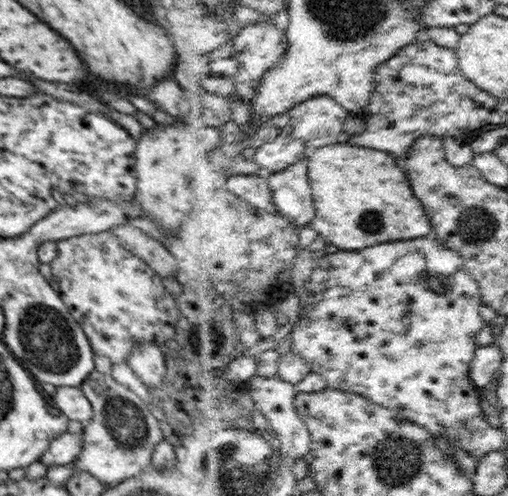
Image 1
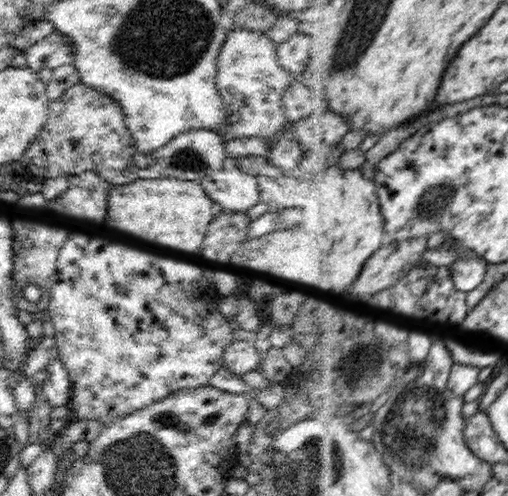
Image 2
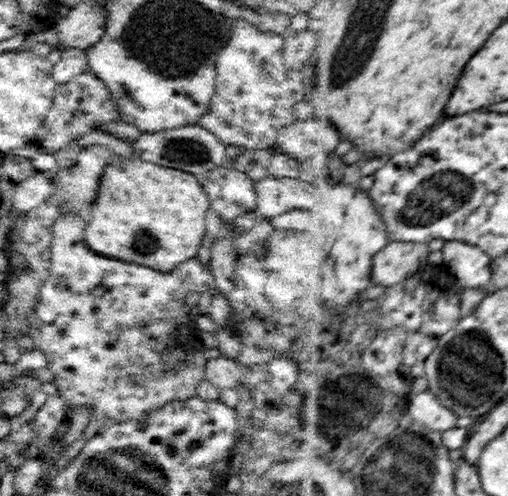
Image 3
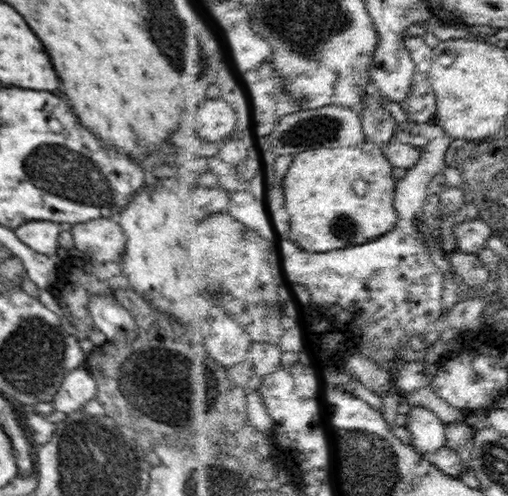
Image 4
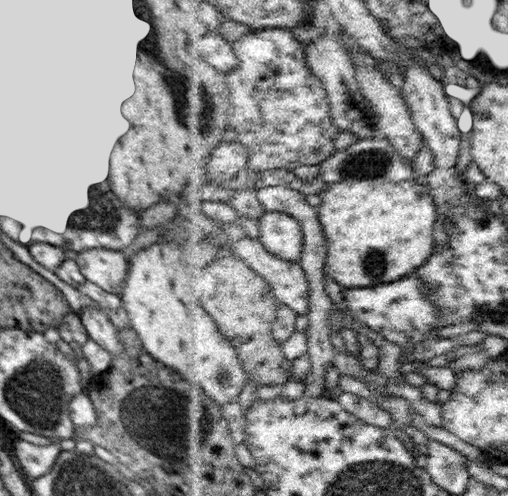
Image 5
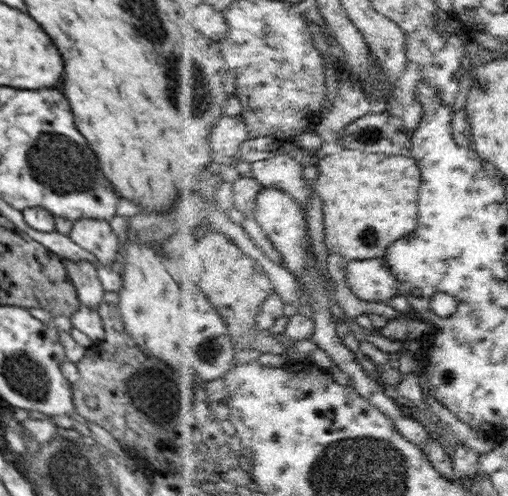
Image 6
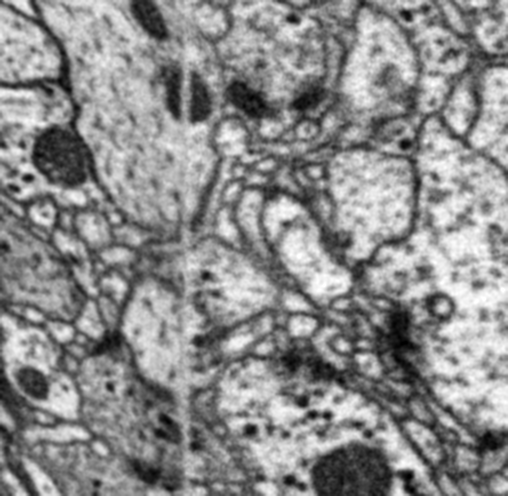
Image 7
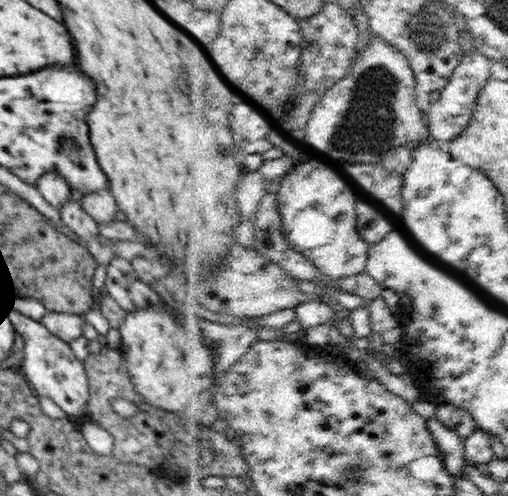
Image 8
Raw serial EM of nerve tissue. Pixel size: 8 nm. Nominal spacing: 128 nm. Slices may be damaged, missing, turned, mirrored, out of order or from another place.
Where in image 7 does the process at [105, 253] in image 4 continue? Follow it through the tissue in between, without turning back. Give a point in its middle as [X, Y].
[93, 227]

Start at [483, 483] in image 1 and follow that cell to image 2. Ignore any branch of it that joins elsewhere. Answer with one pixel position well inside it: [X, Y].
[39, 473]

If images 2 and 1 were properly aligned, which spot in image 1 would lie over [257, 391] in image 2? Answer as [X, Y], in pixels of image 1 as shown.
[276, 393]

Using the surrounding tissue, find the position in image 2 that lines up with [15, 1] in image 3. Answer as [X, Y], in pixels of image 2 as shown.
[5, 20]

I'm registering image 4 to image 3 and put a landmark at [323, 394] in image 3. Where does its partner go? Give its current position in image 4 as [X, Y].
[186, 370]

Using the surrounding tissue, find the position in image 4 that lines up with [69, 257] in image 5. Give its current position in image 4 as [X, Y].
[59, 229]

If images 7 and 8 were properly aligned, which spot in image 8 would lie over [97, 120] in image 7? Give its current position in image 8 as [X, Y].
[106, 110]

